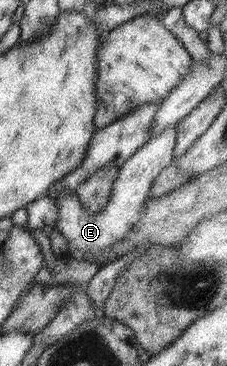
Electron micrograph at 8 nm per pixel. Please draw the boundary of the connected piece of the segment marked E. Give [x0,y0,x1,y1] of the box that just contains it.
[53,125,177,257]

